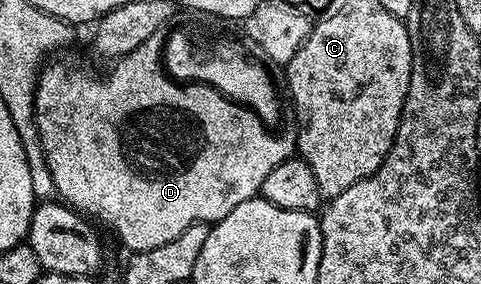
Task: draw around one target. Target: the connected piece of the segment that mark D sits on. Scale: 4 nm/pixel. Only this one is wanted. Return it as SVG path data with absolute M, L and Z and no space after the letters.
M170 19L166 27L158 27L158 31L154 31L154 35L150 35L150 39L142 43L142 47L130 51L130 55L120 58L111 66L112 74L105 81L91 81L80 69L67 69L64 65L52 65L53 63L45 64L40 71L40 78L36 80L36 126L42 151L46 155L46 167L50 167L50 175L54 175L57 194L81 214L89 218L97 217L102 224L109 225L113 235L132 253L154 251L154 247L162 247L162 243L170 243L178 239L178 235L182 235L182 231L186 231L186 227L191 225L221 221L223 217L230 215L230 211L234 211L234 207L238 207L238 203L246 203L251 197L257 196L262 182L266 180L266 175L270 175L270 171L274 171L278 163L282 163L297 152L296 137L272 133L262 113L252 103L248 103L248 99L224 95L218 89L214 89L212 84L202 83L202 79L198 77L176 75L170 69L170 65L164 63L168 61L166 31L170 35L172 27L174 27L174 19Z

